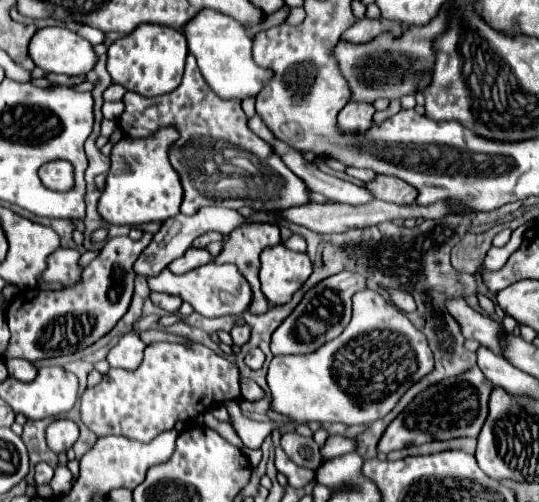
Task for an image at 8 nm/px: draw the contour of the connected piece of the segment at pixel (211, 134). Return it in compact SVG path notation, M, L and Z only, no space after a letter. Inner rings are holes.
M189 53L185 61L185 75L181 85L165 95L159 97L143 97L135 91L127 91L123 97L125 109L119 115L117 123L125 137L131 139L145 139L149 135L155 135L161 127L173 127L179 133L179 139L169 149L169 161L173 169L179 173L181 185L183 185L183 203L181 213L193 215L205 205L227 205L227 209L241 209L251 207L255 211L277 211L277 209L289 209L295 205L309 203L307 187L303 181L293 177L291 169L287 169L281 161L275 157L275 171L269 171L265 167L265 159L273 153L271 145L263 141L261 137L255 137L255 133L247 127L247 117L241 109L239 101L225 101L217 97L207 81L201 77L195 57ZM233 147L239 151L239 155L245 155L251 159L251 165L257 167L257 171L235 167L233 161L213 161L213 149L223 151Z

